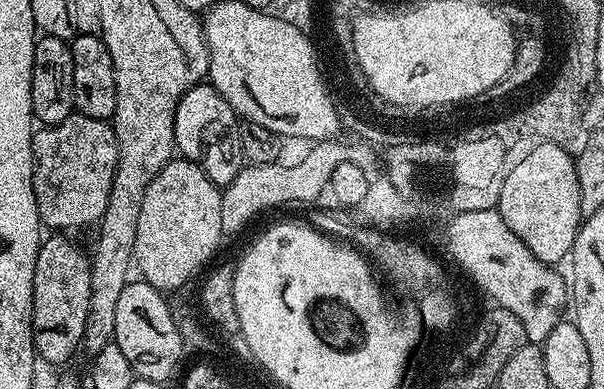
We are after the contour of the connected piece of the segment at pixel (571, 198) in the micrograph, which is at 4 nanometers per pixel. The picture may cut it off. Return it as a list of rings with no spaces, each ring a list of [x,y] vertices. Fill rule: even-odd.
[[[543,143],[529,153],[501,185],[497,210],[499,216],[521,237],[542,263],[559,265],[573,249],[573,241],[584,217],[581,211],[581,192],[575,168],[576,156],[555,143]]]

